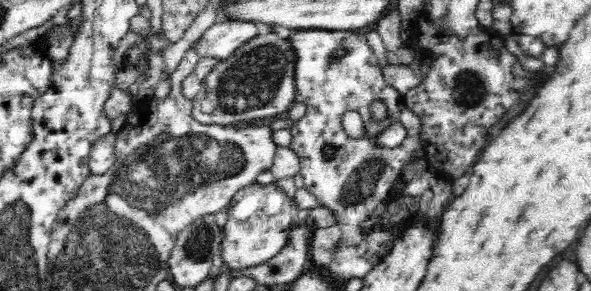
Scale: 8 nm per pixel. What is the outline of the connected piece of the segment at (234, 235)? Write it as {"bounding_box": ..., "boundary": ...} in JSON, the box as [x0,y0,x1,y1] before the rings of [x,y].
{"bounding_box":[220,182,292,273],"boundary":[[[274,182],[270,185],[254,183],[238,191],[229,205],[226,225],[221,239],[220,257],[225,267],[240,273],[248,267],[258,267],[274,258],[286,245],[292,225],[291,199]]]}

